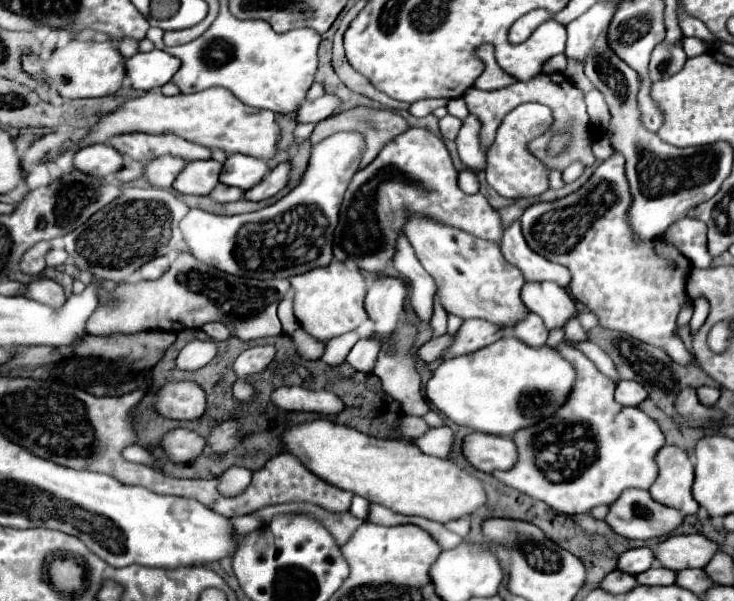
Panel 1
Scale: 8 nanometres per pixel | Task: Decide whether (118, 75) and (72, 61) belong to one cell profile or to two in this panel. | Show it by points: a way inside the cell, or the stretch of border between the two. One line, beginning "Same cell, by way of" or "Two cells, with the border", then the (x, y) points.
Same cell, by way of (82, 75)

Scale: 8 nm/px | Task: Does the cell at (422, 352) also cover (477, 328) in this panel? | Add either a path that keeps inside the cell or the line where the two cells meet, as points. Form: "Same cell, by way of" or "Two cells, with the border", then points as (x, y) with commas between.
Two cells, with the border (428, 364), (438, 360), (438, 358), (440, 358), (440, 356), (442, 356), (442, 354), (446, 352), (448, 348), (450, 348), (452, 343), (452, 336)

